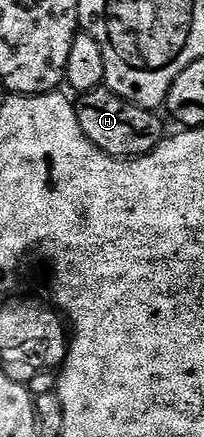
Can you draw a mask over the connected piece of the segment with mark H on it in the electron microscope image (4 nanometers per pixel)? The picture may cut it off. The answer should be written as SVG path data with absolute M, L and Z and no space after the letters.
M105 85L95 91L82 92L75 103L75 112L88 141L115 159L138 159L165 138L163 123L154 110L125 101L125 97L113 93Z

